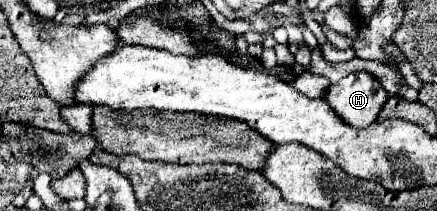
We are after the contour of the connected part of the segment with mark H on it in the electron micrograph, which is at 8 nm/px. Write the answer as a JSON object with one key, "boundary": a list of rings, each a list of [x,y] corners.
{"boundary":[[[357,71],[329,85],[325,99],[329,107],[349,125],[369,127],[377,121],[379,109],[383,109],[389,93],[375,75]]]}

